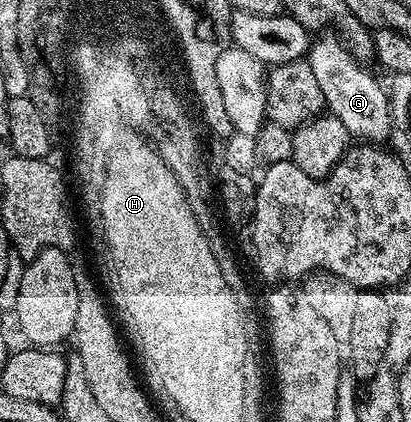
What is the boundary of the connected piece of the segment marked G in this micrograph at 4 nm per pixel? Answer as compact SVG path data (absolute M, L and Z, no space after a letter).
M332 35L321 36L318 40L316 37L307 53L315 82L319 82L319 90L323 90L325 107L331 115L339 118L339 122L343 122L343 126L347 126L350 137L384 145L393 128L393 120L389 117L389 96L381 89L380 82L365 69L368 67L352 56L340 35Z

